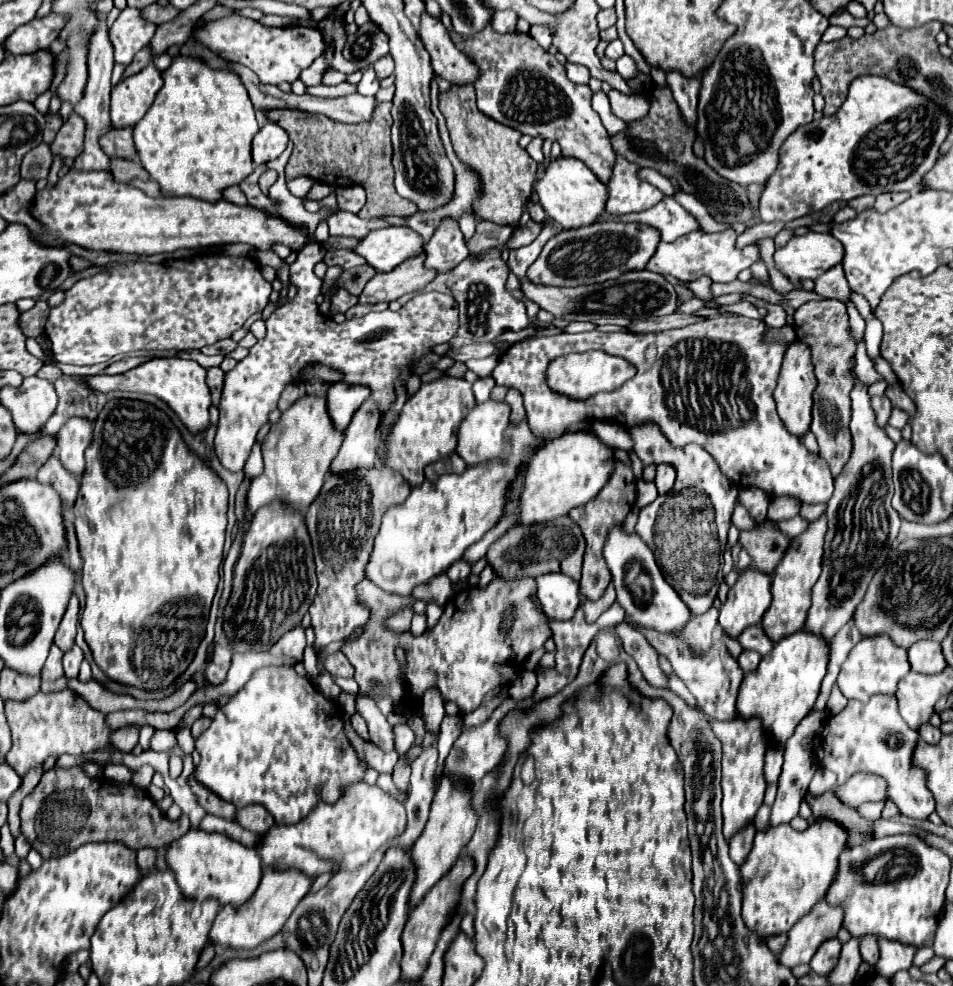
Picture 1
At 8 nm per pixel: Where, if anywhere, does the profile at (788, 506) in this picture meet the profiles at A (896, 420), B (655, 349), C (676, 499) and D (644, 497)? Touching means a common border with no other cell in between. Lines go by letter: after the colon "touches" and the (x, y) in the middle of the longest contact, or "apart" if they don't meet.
A: apart
B: touches (789, 495)
C: apart
D: apart

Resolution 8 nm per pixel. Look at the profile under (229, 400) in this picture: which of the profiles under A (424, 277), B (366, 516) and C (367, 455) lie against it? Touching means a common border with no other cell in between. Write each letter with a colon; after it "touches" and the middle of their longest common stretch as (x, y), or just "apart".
A: touches (416, 292)
B: apart
C: touches (375, 405)

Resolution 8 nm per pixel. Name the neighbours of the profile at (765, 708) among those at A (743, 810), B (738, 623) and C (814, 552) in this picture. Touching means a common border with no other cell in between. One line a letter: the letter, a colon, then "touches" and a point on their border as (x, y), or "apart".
A: touches (760, 724)
B: apart
C: touches (788, 635)

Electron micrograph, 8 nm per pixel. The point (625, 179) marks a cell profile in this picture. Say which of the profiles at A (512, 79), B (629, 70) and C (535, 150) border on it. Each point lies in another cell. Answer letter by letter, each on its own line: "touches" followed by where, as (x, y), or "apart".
A: touches (613, 169)
B: apart
C: apart

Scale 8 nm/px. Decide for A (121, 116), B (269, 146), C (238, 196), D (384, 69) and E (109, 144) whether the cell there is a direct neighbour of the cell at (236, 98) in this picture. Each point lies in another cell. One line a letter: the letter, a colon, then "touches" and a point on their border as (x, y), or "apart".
A: touches (153, 100)
B: touches (250, 147)
C: touches (227, 187)
D: apart
E: touches (135, 144)

